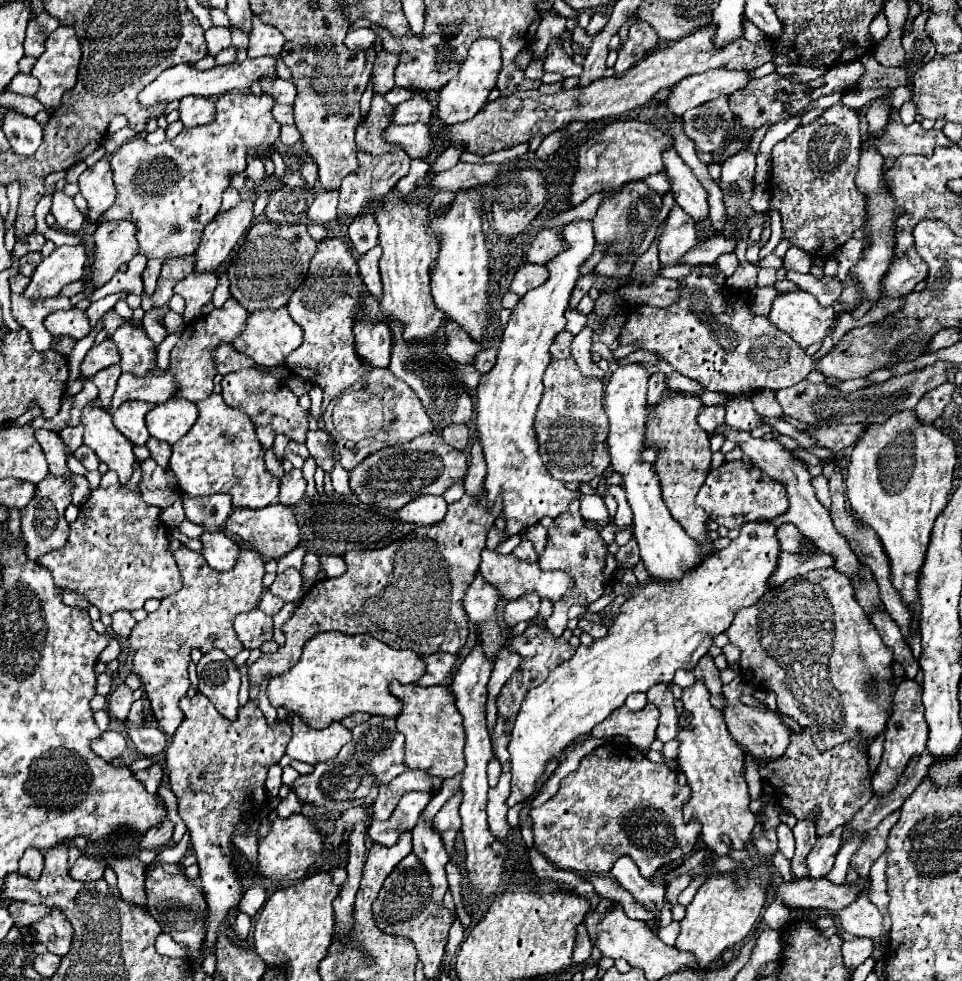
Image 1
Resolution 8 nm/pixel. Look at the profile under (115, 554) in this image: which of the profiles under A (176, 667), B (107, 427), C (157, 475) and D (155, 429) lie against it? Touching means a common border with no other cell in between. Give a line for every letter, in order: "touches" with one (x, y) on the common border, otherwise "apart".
A: touches (179, 574)
B: touches (117, 474)
C: touches (140, 494)
D: apart

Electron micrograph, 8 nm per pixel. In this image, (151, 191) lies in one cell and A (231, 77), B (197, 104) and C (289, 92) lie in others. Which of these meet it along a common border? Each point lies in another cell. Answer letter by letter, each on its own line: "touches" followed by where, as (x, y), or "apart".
A: touches (231, 91)
B: touches (205, 124)
C: touches (270, 95)

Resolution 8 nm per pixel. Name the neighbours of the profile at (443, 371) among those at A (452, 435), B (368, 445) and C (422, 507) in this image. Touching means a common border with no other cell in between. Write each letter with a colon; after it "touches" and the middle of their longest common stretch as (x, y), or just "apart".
A: touches (453, 424)
B: touches (415, 394)
C: apart

